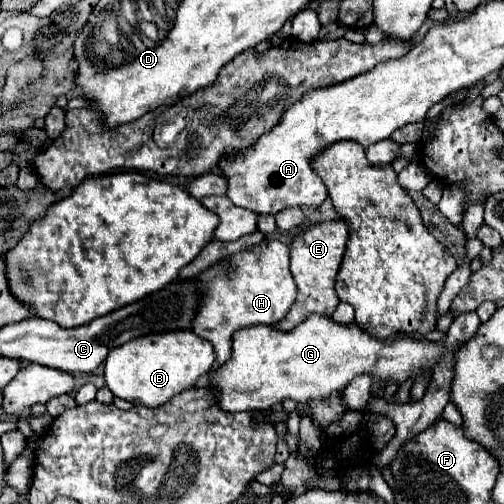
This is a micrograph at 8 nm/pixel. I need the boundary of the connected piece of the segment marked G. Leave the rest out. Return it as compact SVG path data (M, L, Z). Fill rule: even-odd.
M312 314L298 328L280 332L274 326L256 324L254 328L242 328L232 336L232 356L226 364L210 370L210 390L216 394L216 402L226 412L254 412L268 410L280 404L284 398L292 398L298 404L310 400L324 400L332 392L342 390L348 382L368 372L382 384L416 378L426 366L434 368L442 358L444 342L412 340L404 334L396 334L388 344L364 332L358 324L342 326L328 316Z

